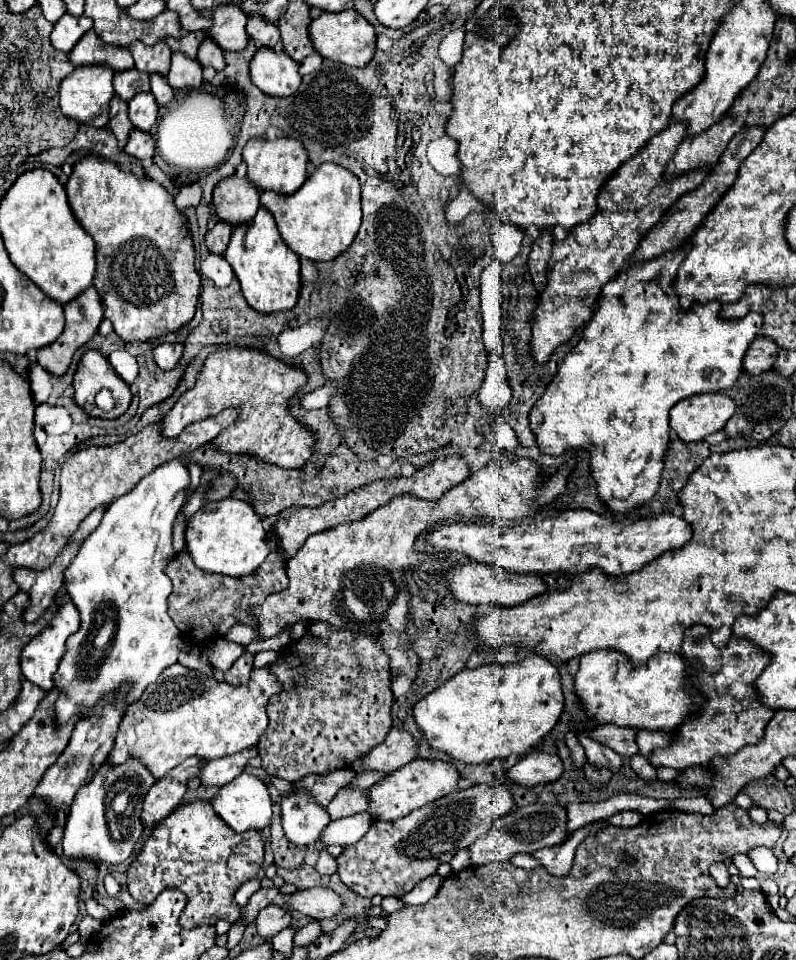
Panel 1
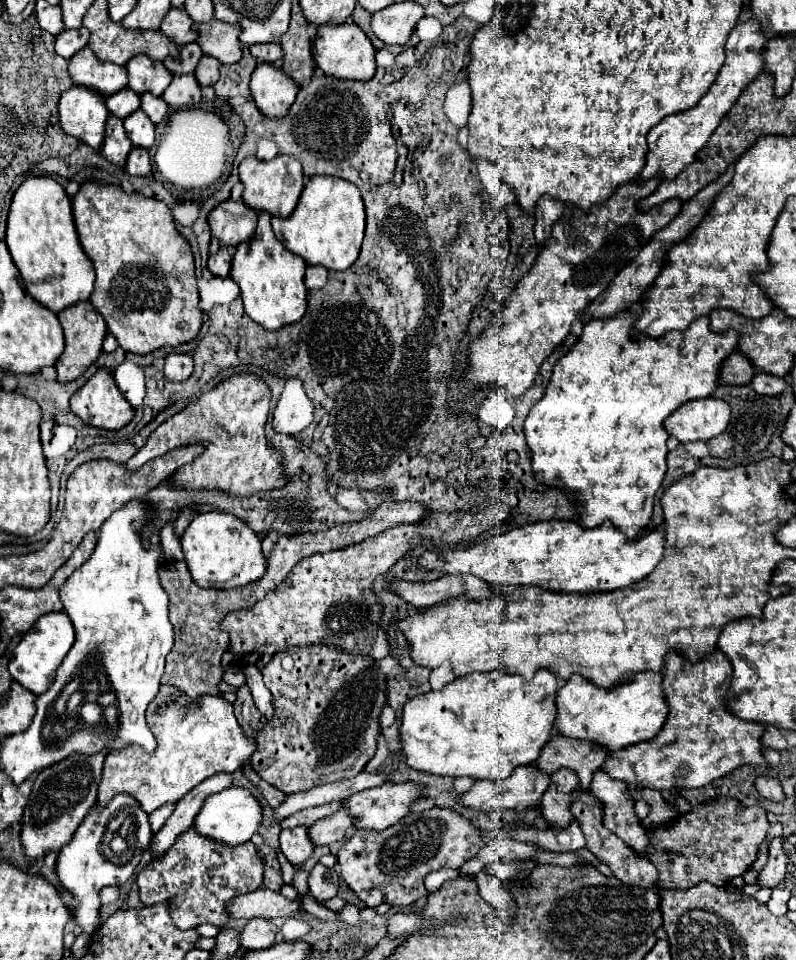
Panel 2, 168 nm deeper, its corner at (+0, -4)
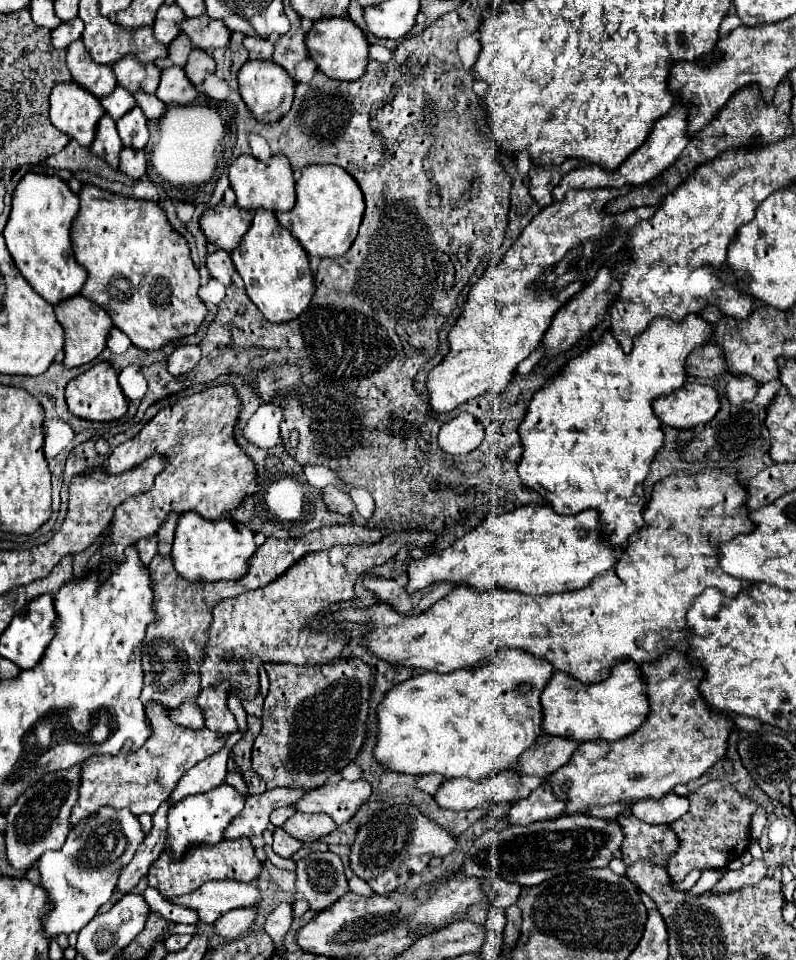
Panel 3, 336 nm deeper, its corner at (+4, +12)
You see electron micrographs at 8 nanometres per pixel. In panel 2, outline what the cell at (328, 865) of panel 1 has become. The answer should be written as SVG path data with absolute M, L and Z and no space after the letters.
M315 864L309 872L309 892L319 900L327 902L339 892L339 876L333 868L325 868L323 864Z

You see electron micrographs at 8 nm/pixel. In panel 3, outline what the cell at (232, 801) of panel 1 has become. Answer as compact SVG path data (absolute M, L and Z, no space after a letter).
M223 782L221 786L217 786L209 792L185 796L181 802L173 804L173 808L167 816L167 822L169 822L167 848L171 850L171 854L175 858L179 858L193 844L217 844L217 842L221 842L225 828L243 810L243 806L245 806L245 796L239 794L237 788L229 786L227 782Z

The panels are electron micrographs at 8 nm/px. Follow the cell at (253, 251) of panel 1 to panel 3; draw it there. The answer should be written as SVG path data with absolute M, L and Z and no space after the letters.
M265 208L255 210L251 228L239 246L231 252L231 260L245 282L249 300L263 312L269 322L289 322L297 318L311 302L315 284L309 268L309 256L301 248L299 240L277 222L273 212Z

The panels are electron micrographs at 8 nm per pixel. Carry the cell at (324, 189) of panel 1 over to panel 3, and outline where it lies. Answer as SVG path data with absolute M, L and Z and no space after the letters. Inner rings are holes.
M305 166L297 180L297 202L293 210L287 214L277 212L275 216L279 224L287 226L301 242L309 256L339 258L355 242L363 210L363 194L349 172L341 170L341 166ZM283 218L287 218L287 222L283 222Z

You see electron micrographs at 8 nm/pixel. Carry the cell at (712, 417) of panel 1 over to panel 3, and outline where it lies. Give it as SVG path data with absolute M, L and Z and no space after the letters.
M687 382L677 392L653 402L657 418L663 424L679 430L691 430L711 422L719 408L721 402L717 390L699 382Z

